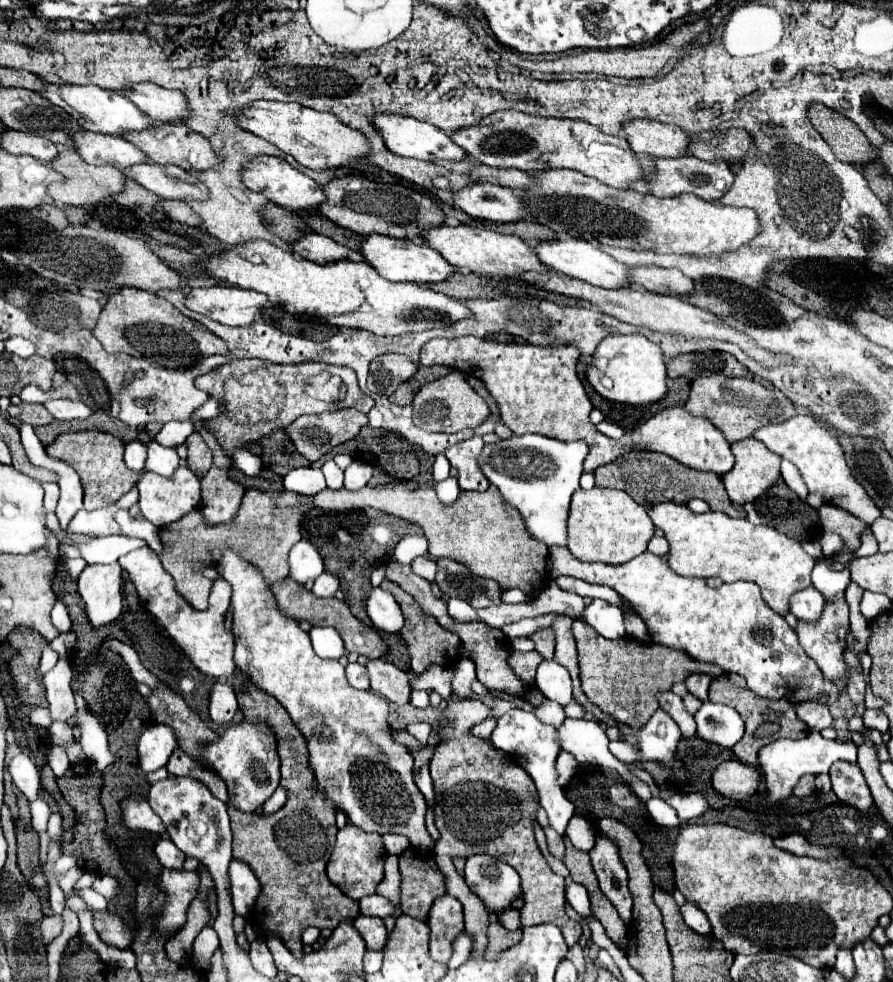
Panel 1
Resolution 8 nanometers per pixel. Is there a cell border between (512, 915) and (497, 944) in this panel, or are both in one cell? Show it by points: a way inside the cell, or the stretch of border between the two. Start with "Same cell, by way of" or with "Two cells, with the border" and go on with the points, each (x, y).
Two cells, with the border (499, 920), (500, 923), (509, 930), (515, 931), (521, 929)

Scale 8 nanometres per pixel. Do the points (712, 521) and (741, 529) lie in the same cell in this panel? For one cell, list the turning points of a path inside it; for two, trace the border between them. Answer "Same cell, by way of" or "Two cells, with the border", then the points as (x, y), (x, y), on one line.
Same cell, by way of (727, 528)

